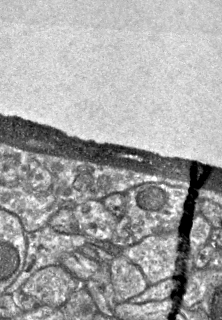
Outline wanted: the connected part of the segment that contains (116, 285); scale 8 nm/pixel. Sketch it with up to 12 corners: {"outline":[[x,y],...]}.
{"outline":[[122,255],[109,268],[116,304],[149,286],[140,268]]}

